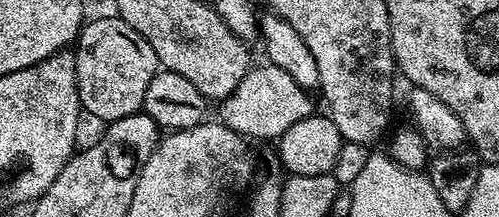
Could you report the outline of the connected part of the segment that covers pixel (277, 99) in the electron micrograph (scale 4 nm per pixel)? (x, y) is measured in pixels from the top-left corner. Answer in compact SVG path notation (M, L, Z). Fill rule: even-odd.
M269 64L261 65L255 65L250 69L233 93L221 99L220 121L222 125L232 128L247 140L277 140L284 132L288 132L288 128L292 128L292 124L315 113L316 106L308 91L300 88L300 84L296 84L296 80L292 80L292 76L284 72L284 68L276 68Z

